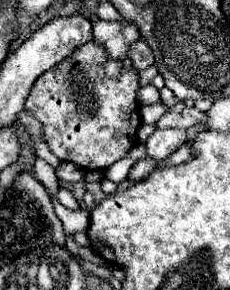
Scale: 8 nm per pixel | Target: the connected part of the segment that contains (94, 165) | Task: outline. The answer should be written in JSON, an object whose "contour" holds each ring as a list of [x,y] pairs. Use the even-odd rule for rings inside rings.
{"contour":[[[89,40],[35,80],[23,108],[43,124],[49,150],[83,170],[105,172],[115,160],[125,158],[129,148],[137,144],[137,130],[141,126],[137,102],[141,88],[139,72],[135,68],[123,68],[117,78],[111,78],[103,68],[107,60],[107,50],[99,42]]]}

